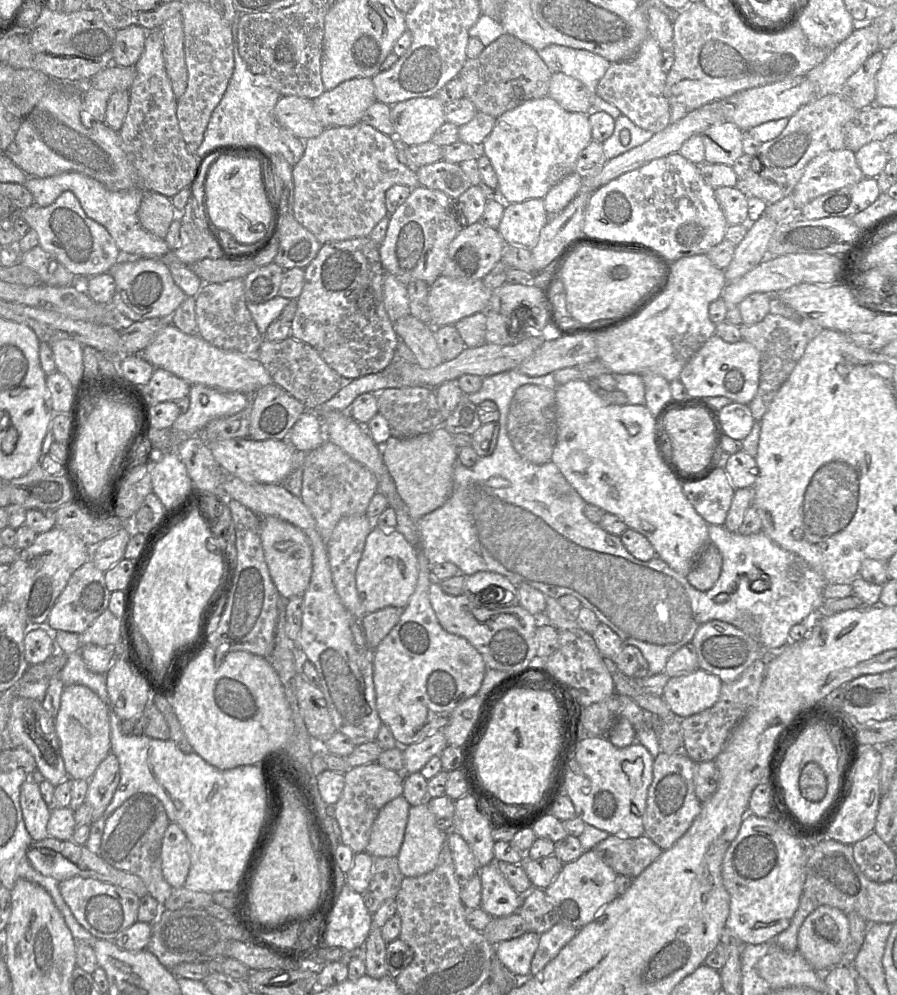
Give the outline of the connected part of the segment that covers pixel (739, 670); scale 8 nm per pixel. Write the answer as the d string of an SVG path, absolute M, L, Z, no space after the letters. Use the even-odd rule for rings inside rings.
M711 620L702 624L691 643L698 656L699 668L718 676L722 683L735 681L755 660L761 659L762 646L757 639L720 620Z

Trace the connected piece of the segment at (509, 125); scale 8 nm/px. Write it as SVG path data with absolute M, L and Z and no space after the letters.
M549 96L524 102L503 113L480 147L498 179L498 187L510 203L543 199L565 176L575 172L580 152L591 142L588 114L563 109Z

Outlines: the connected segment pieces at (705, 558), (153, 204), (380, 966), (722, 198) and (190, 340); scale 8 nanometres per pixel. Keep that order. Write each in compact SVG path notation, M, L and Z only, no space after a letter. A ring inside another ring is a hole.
M709 543L698 556L686 579L700 591L711 589L722 570L722 556L717 547Z
M146 191L138 209L138 220L143 229L164 239L173 220L174 206L170 198Z
M373 927L361 949L361 955L366 965L366 975L375 979L389 975L386 948L387 943L382 937L381 928Z
M718 187L714 196L729 225L748 225L748 196L736 187Z
M172 323L166 325L155 339L141 352L141 356L154 368L162 368L192 384L202 384L225 392L256 393L260 388L273 384L273 380L258 359L250 358L240 352L232 352L211 345L200 335L181 332Z

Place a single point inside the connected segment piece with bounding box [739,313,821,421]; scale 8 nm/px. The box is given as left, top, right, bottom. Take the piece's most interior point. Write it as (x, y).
(781, 342)

